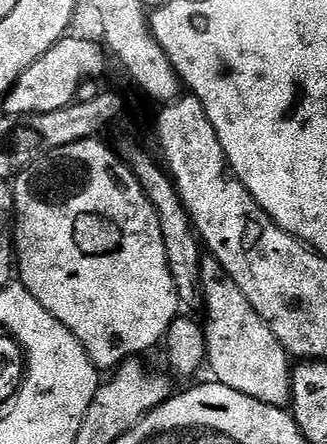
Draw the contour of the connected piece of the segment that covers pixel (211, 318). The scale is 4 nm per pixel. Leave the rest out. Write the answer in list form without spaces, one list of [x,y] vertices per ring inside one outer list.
[[[204,255],[201,262],[201,286],[203,287],[203,307],[202,311],[207,312],[205,319],[205,331],[207,334],[207,359],[206,367],[211,367],[211,372],[218,383],[229,386],[229,390],[237,390],[249,398],[253,398],[262,404],[268,404],[274,408],[286,409],[291,403],[291,373],[293,371],[292,361],[289,359],[288,352],[283,349],[277,334],[269,330],[269,326],[253,310],[253,302],[241,294],[241,286],[229,278],[225,266],[217,262],[215,257]]]

